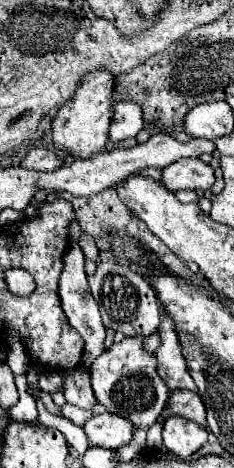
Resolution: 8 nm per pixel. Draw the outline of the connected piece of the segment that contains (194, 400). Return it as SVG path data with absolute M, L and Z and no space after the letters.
M171 391L171 397L167 401L165 411L161 415L167 419L172 415L181 415L189 421L195 421L201 427L207 427L205 421L205 405L201 401L201 397L193 391Z

